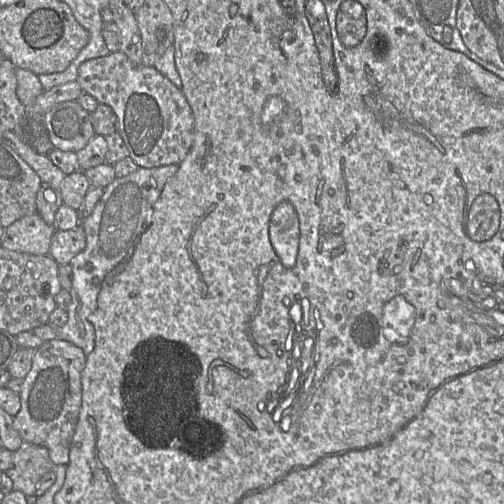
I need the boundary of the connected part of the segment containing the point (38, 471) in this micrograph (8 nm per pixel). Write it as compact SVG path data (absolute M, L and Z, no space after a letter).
M23 441L13 452L13 466L4 473L11 478L13 490L33 496L41 477L49 471L54 471L54 467L47 448Z

